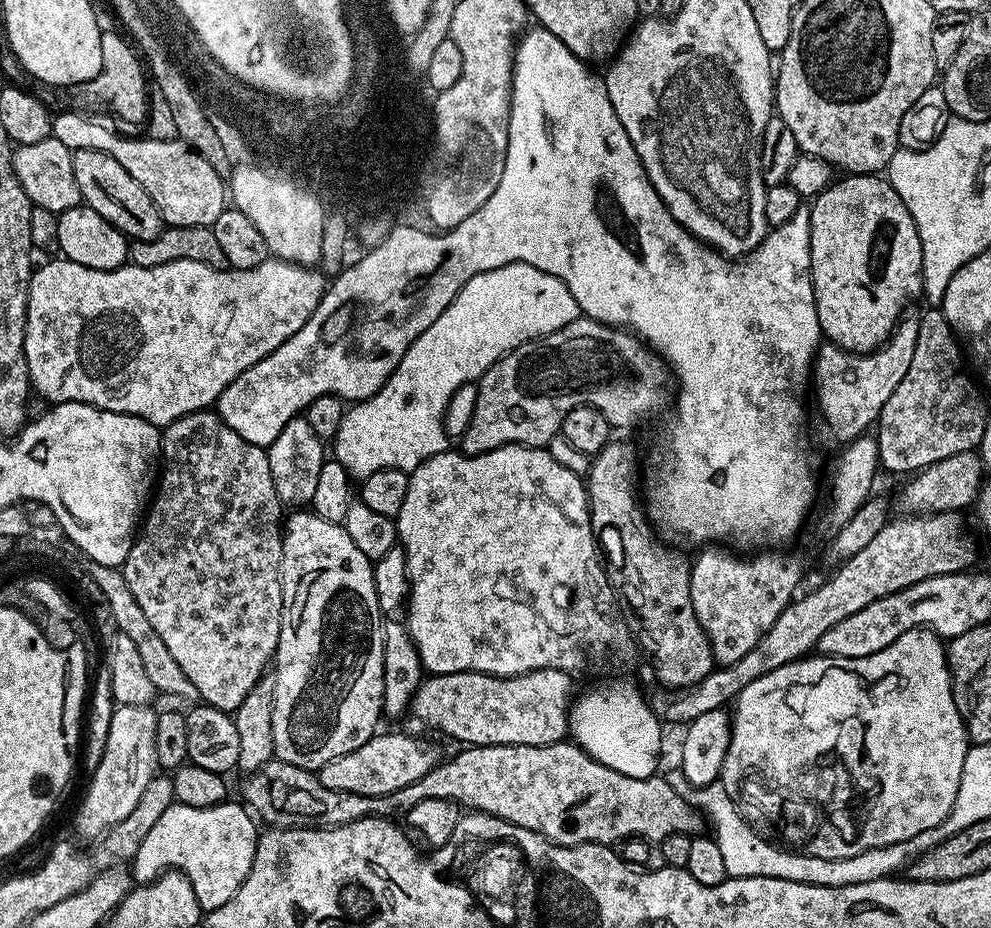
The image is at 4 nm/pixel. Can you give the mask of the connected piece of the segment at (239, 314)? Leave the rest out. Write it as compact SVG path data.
M55 258L49 264L44 264L35 269L32 281L29 284L28 309L26 310L25 324L25 354L26 363L29 366L29 378L35 395L45 396L52 404L93 404L101 408L103 412L123 412L125 416L137 416L146 422L157 426L173 424L178 418L186 414L194 414L211 409L217 398L254 362L266 358L286 338L298 334L302 326L314 314L324 296L326 287L326 276L312 266L303 264L292 264L289 260L277 260L269 258L262 262L262 266L254 266L250 270L238 270L237 268L215 268L206 266L202 262L190 262L179 260L178 262L166 262L162 266L138 266L131 262L122 268L114 270L90 270L90 266L78 266L78 262L70 262L63 258Z

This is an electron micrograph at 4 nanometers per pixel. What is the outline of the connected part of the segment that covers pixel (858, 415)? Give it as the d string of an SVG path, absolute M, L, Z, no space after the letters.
M905 314L900 317L900 323L893 330L891 336L885 344L880 345L875 352L847 352L836 344L827 342L821 343L816 350L816 359L810 377L811 383L816 384L816 404L820 407L820 416L824 419L824 436L828 440L833 440L839 446L847 446L853 440L865 435L869 431L868 427L875 425L882 414L882 406L890 399L890 394L894 394L894 389L898 387L898 382L906 378L906 370L910 370L910 361L914 358L914 350L918 346L918 326L920 316Z

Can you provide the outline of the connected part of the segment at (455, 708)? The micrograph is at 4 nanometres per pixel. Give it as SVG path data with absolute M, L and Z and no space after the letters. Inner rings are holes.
M543 668L517 676L491 676L481 672L429 675L412 699L411 715L461 740L464 746L559 744L569 735L568 718L574 703L573 673Z

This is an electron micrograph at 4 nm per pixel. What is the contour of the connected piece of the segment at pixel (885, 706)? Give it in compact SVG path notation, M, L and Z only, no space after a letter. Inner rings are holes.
M928 628L906 630L906 634L894 638L890 646L874 654L866 654L866 658L809 654L786 666L778 666L778 670L770 670L770 674L762 674L762 678L750 682L750 686L746 686L746 690L736 696L735 708L736 713L733 711L730 716L732 741L724 759L724 765L728 767L728 780L732 780L732 784L744 784L744 756L768 756L768 760L756 760L756 764L764 768L764 780L772 780L772 784L784 784L784 788L792 788L792 792L798 794L800 802L813 804L820 800L820 804L824 804L824 820L816 826L816 836L812 836L812 842L808 842L808 856L835 860L854 858L854 854L862 854L878 846L894 846L898 842L906 842L906 838L914 838L914 834L922 834L922 830L938 826L948 817L954 806L970 741L964 728L965 719L960 715L958 706L954 706L952 675L948 672L945 641Z

